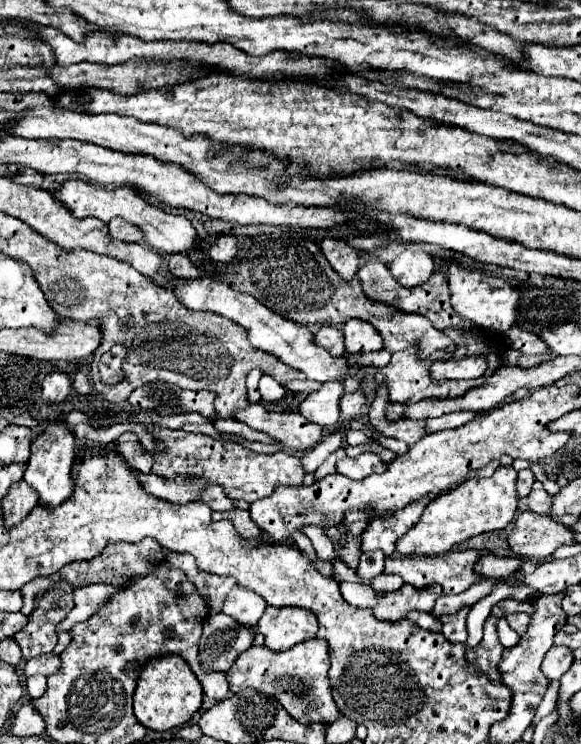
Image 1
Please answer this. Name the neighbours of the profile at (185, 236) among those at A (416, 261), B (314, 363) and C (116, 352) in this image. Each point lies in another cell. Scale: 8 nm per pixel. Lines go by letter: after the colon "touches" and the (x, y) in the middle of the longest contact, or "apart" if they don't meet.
A: apart
B: touches (213, 277)
C: apart

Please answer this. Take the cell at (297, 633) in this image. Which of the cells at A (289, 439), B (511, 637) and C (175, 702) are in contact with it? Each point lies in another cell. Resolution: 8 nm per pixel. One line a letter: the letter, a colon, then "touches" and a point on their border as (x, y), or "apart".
A: apart
B: apart
C: apart

